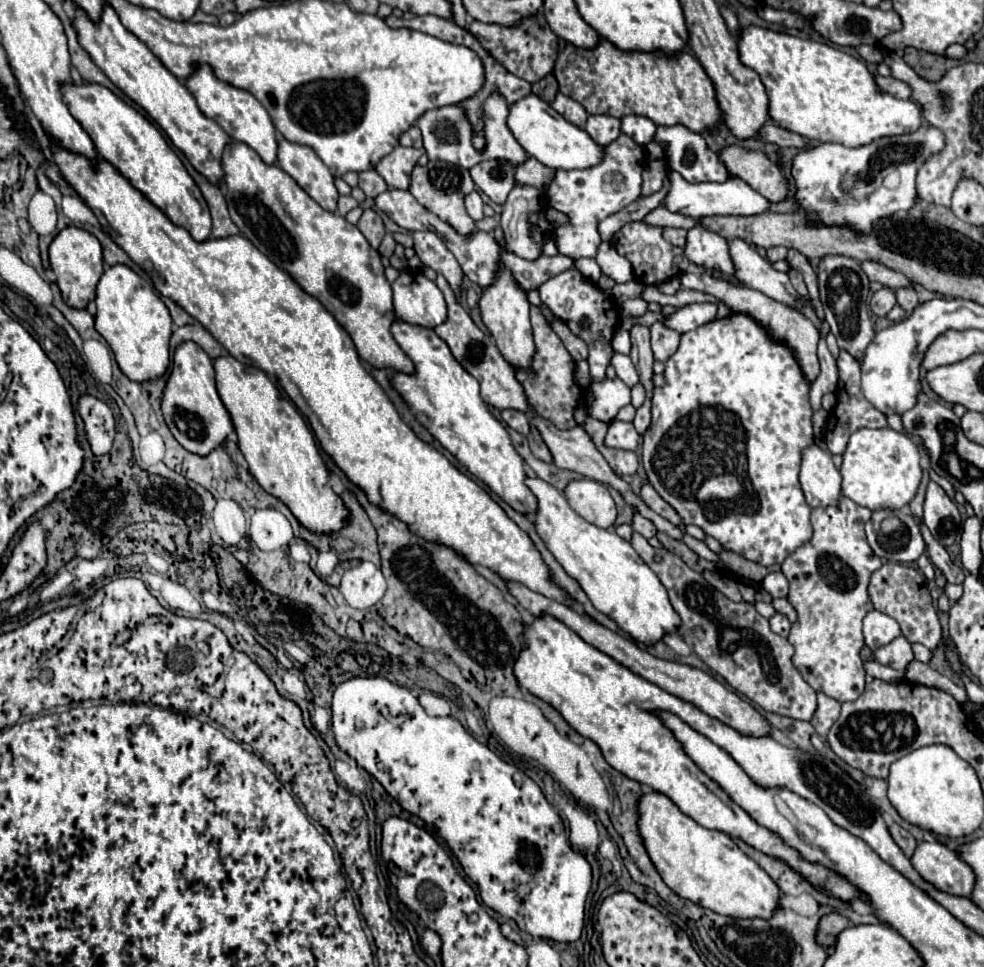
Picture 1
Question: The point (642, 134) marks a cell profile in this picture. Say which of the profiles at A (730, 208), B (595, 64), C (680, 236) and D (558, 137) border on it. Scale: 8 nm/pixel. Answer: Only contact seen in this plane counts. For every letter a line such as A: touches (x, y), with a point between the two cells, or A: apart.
A: apart
B: touches (641, 115)
C: apart
D: apart

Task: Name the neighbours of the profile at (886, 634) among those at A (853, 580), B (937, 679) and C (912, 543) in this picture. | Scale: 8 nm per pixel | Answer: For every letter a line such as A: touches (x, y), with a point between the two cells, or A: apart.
A: touches (862, 625)
B: apart
C: apart

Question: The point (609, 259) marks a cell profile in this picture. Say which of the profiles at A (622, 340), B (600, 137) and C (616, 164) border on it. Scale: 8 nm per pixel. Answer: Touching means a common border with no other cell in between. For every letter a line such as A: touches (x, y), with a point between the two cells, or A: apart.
A: apart
B: apart
C: touches (597, 249)

